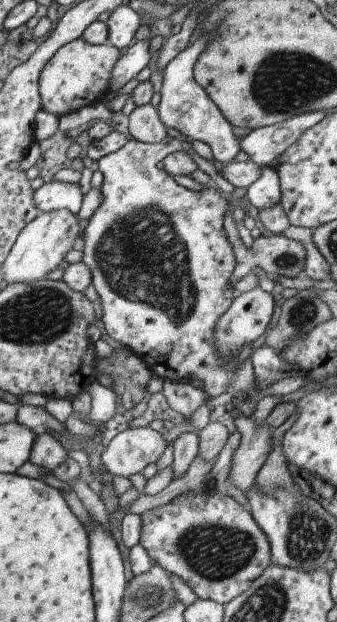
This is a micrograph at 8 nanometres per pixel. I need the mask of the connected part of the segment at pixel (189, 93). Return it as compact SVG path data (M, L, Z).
M209 30L200 33L190 47L183 49L165 65L159 90L161 97L156 111L165 128L176 129L181 135L206 143L211 149L212 161L210 162L216 169L219 165L228 163L240 149L232 134L231 125L208 99L204 90L193 80L194 62L198 54L205 50L205 45L215 36L215 33Z

